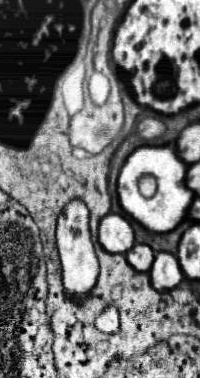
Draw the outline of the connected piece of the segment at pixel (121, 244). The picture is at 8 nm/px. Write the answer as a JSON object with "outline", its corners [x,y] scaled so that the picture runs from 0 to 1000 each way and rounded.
{"outline":[[[535,563],[495,585],[485,627],[535,669],[635,669],[675,648],[665,601],[625,574],[585,563]]]}

